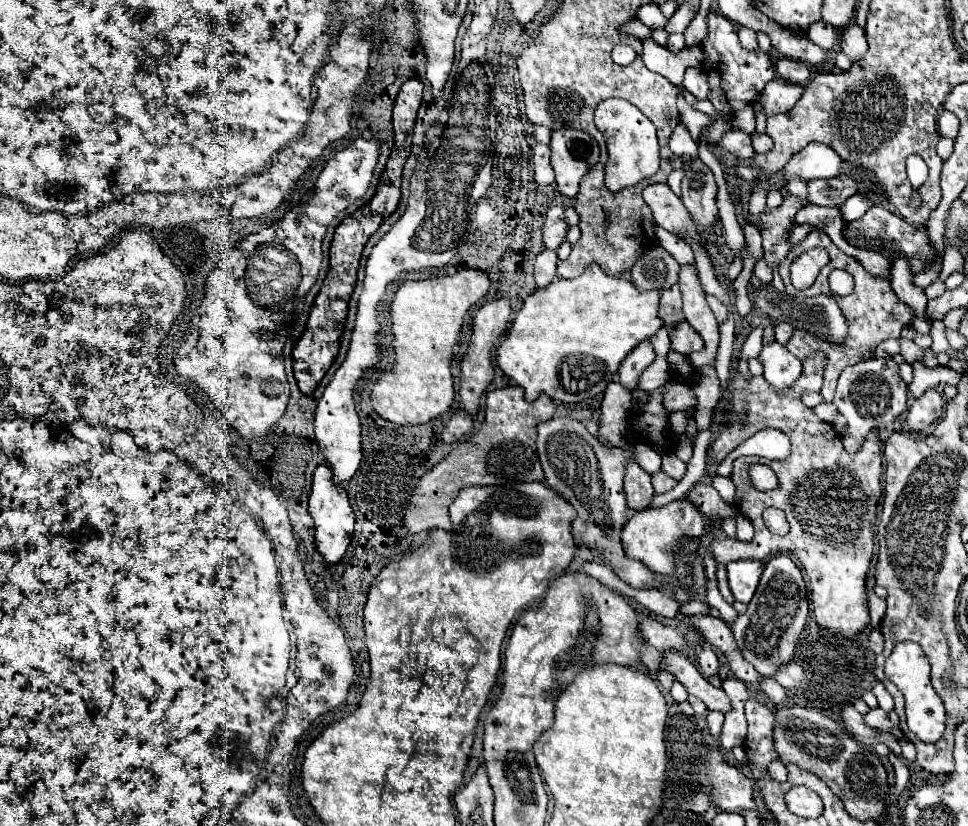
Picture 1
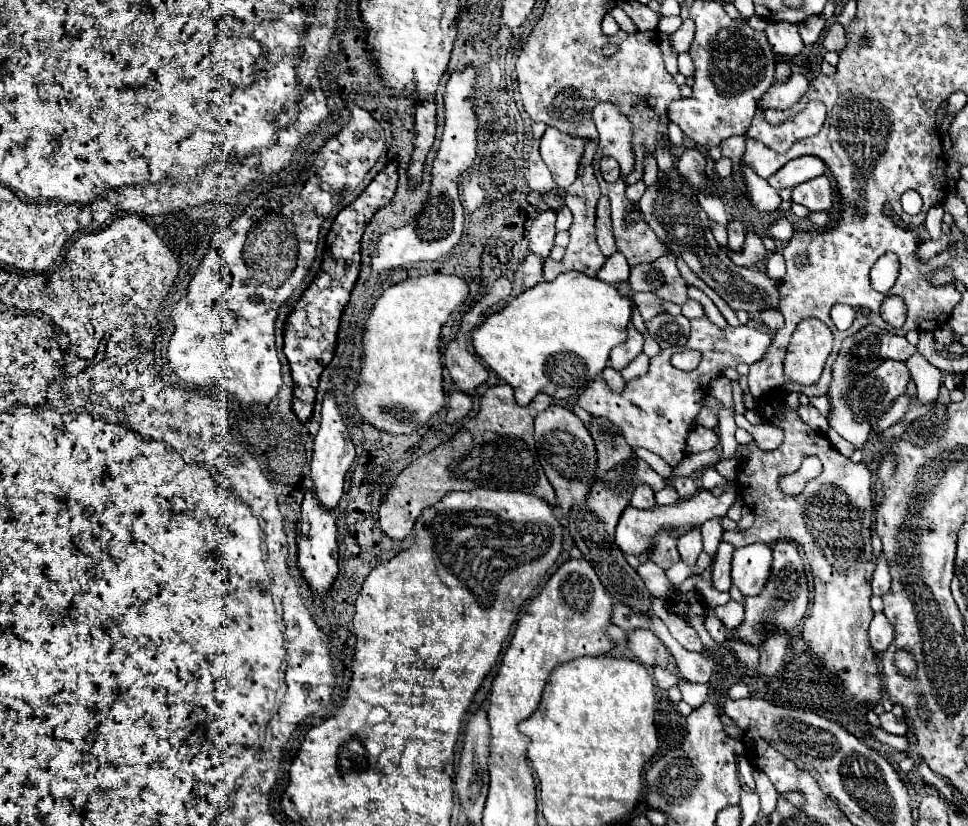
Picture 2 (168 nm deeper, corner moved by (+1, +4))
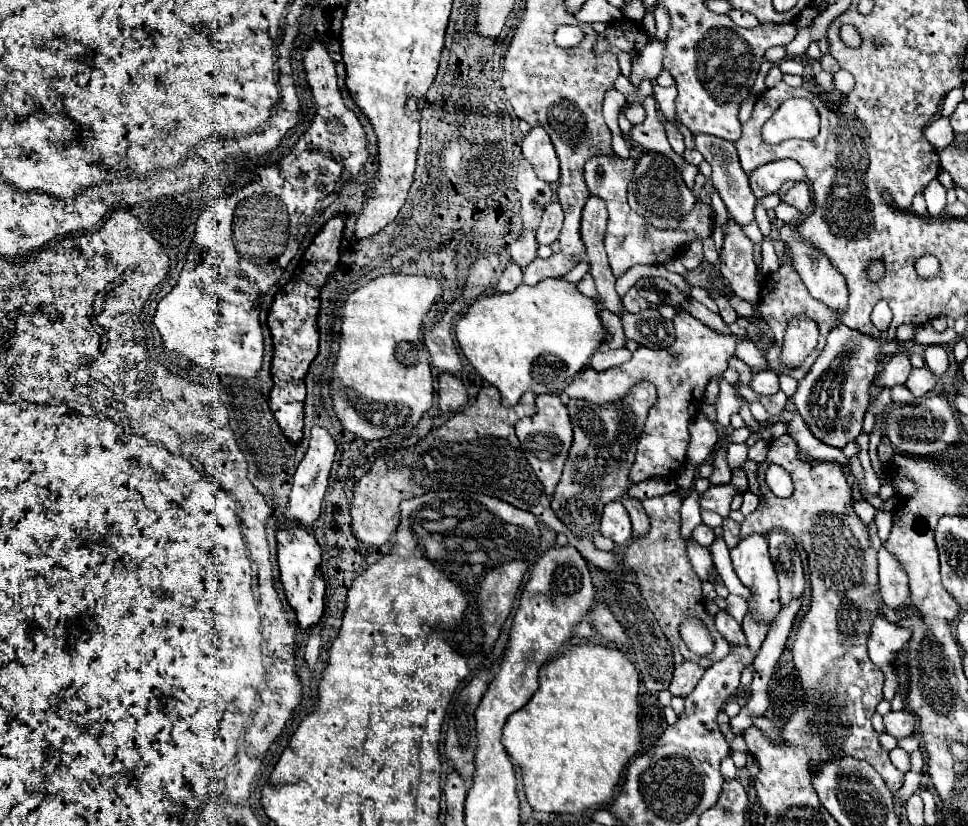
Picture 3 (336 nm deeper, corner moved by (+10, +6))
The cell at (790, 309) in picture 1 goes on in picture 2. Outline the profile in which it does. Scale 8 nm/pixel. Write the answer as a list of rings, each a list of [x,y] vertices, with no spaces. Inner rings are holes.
[[[676,164],[668,172],[658,170],[658,182],[646,188],[638,206],[660,242],[664,242],[678,258],[682,258],[688,268],[698,274],[722,300],[726,300],[734,312],[760,312],[766,308],[778,308],[778,284],[760,270],[736,266],[726,256],[726,250],[716,244],[710,232],[710,220],[698,202],[698,190],[678,174]]]

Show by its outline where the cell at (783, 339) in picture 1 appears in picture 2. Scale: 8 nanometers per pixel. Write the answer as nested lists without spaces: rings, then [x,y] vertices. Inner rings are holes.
[[[768,308],[768,310],[762,310],[762,322],[772,328],[772,330],[780,330],[784,326],[784,316],[780,314],[780,310],[776,308]]]

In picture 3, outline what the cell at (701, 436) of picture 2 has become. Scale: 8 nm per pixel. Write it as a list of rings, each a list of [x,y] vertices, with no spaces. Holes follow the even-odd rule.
[[[697,416],[689,424],[689,434],[691,434],[691,442],[687,448],[687,460],[693,466],[699,466],[705,462],[705,458],[713,452],[717,444],[717,430],[705,416]]]

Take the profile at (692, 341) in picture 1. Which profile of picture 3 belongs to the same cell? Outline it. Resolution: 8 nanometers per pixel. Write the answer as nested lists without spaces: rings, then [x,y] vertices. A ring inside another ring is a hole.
[[[657,308],[639,314],[623,312],[621,320],[623,320],[625,336],[635,340],[639,346],[659,350],[659,348],[669,348],[675,342],[673,322],[659,316]]]

